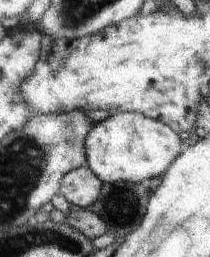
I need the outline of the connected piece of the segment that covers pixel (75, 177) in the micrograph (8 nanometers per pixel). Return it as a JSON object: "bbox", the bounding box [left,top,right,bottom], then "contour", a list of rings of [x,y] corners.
{"bbox":[61,165,105,209],"contour":[[[88,165],[72,170],[66,178],[63,178],[61,193],[75,206],[89,209],[99,200],[103,186],[105,183],[102,178],[99,178]]]}

